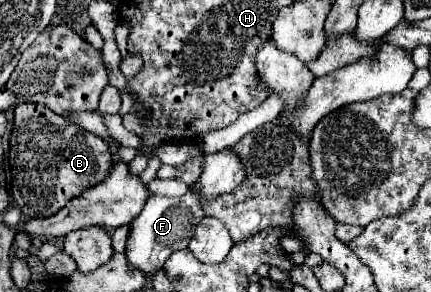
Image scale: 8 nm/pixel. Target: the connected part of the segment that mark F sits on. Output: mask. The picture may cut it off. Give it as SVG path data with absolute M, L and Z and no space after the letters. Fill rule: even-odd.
M232 147L204 153L202 173L194 185L190 185L188 193L182 197L150 197L140 211L138 217L130 223L130 233L126 241L126 261L130 267L150 275L164 267L164 261L180 249L186 249L196 225L204 219L204 203L214 201L224 193L232 193L246 179L246 169Z

